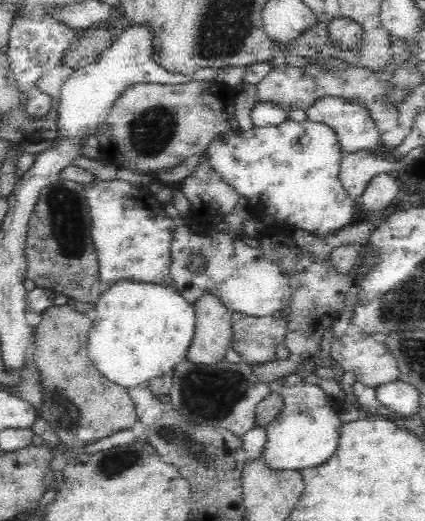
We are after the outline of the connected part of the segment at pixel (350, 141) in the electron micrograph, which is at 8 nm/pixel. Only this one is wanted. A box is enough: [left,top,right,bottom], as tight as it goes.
[305,99,379,154]

